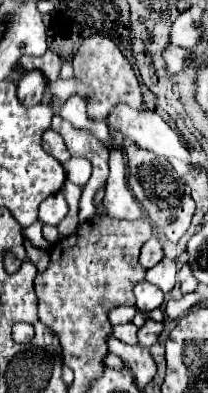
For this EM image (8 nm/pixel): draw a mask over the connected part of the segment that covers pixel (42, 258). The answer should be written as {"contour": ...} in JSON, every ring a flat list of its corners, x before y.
{"contour":[[25,243,25,247,27,247,27,255,31,257,33,265,35,265,39,271,45,271,45,267,49,265,49,255,47,255,45,251,37,251,37,249,33,249,29,243]]}

